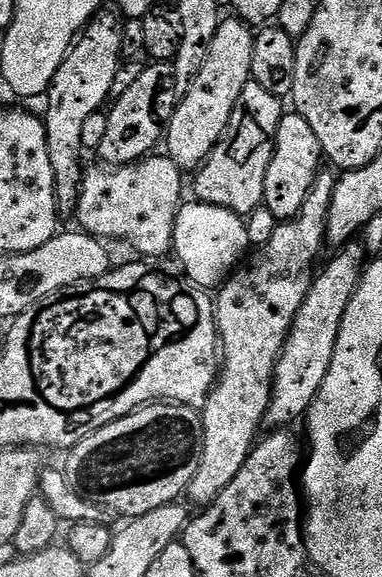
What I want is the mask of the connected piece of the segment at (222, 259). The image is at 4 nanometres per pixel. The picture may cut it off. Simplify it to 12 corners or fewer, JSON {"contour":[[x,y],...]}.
{"contour":[[180,205],[172,249],[187,280],[221,286],[250,248],[242,215]]}

